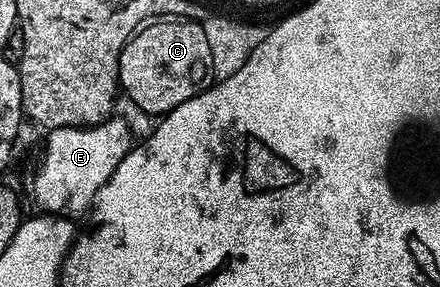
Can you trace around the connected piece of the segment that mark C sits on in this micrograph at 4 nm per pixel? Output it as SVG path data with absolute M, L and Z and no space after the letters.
M157 19L137 30L123 48L117 64L117 79L120 88L145 113L164 115L171 112L179 103L187 103L195 95L208 89L214 80L211 50L201 21L184 19Z

